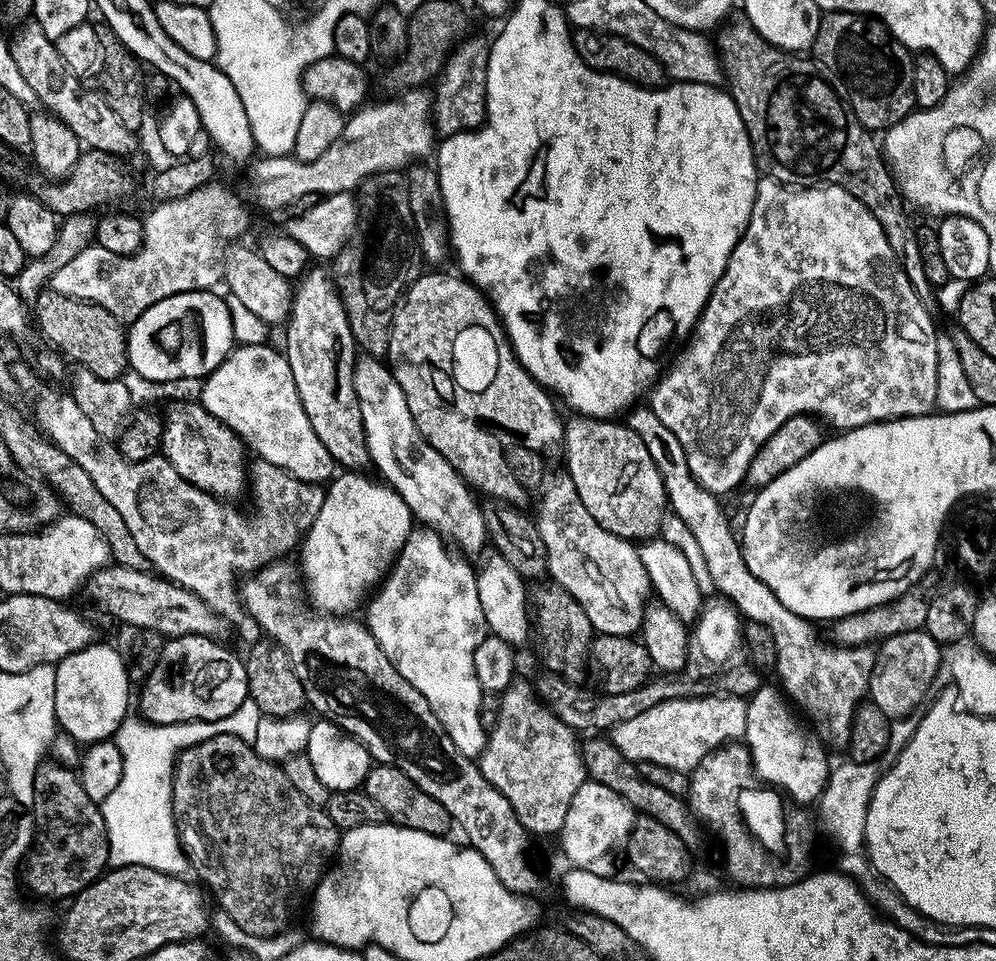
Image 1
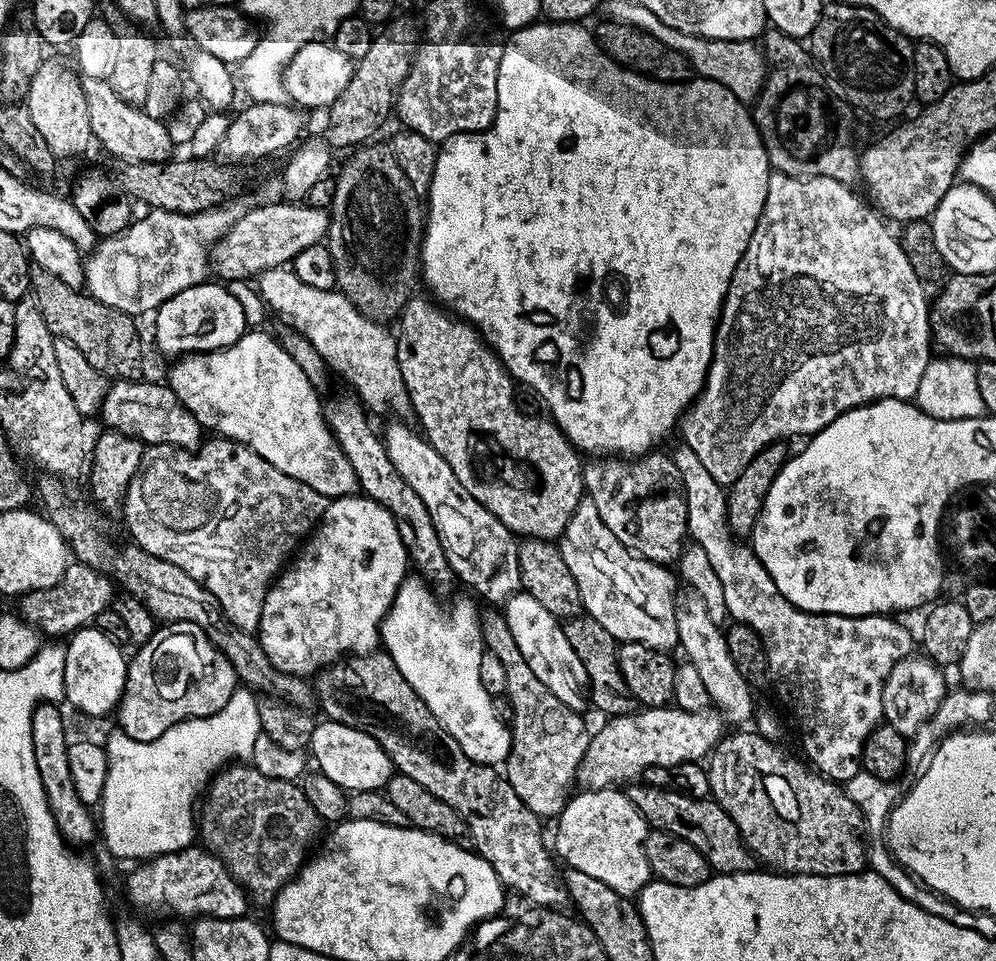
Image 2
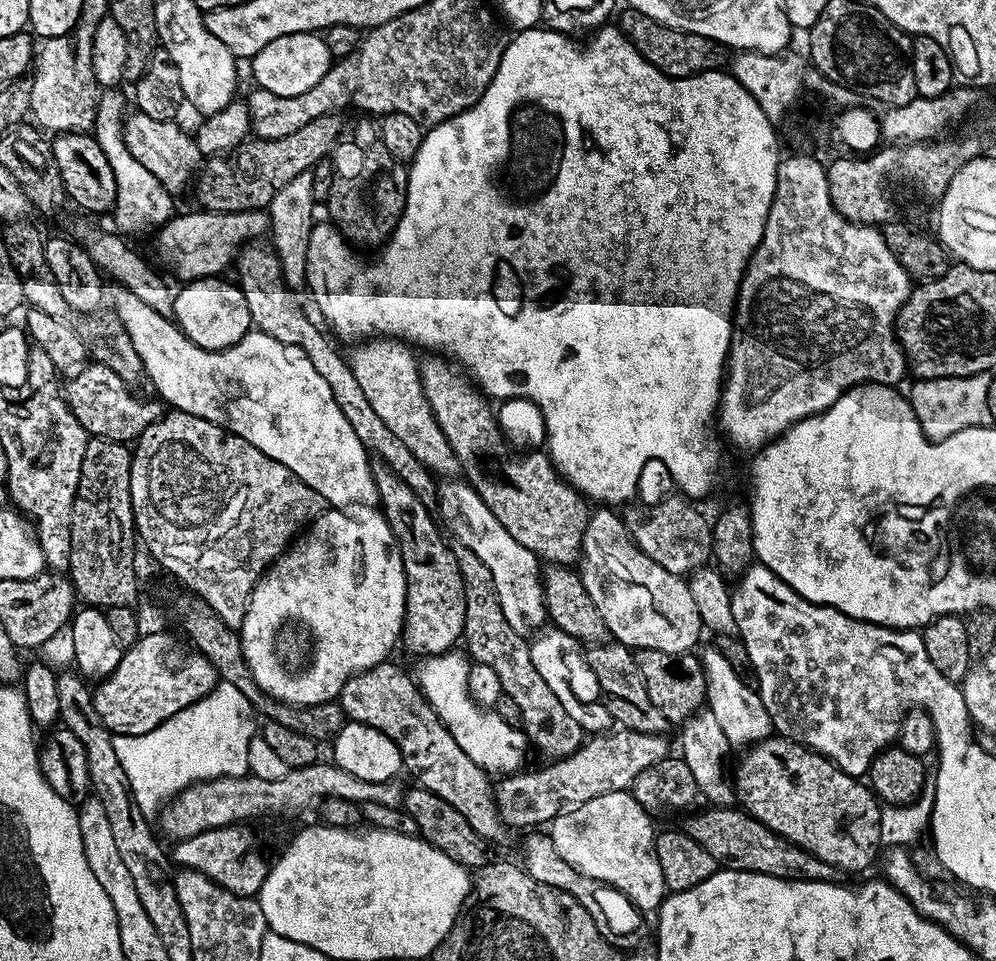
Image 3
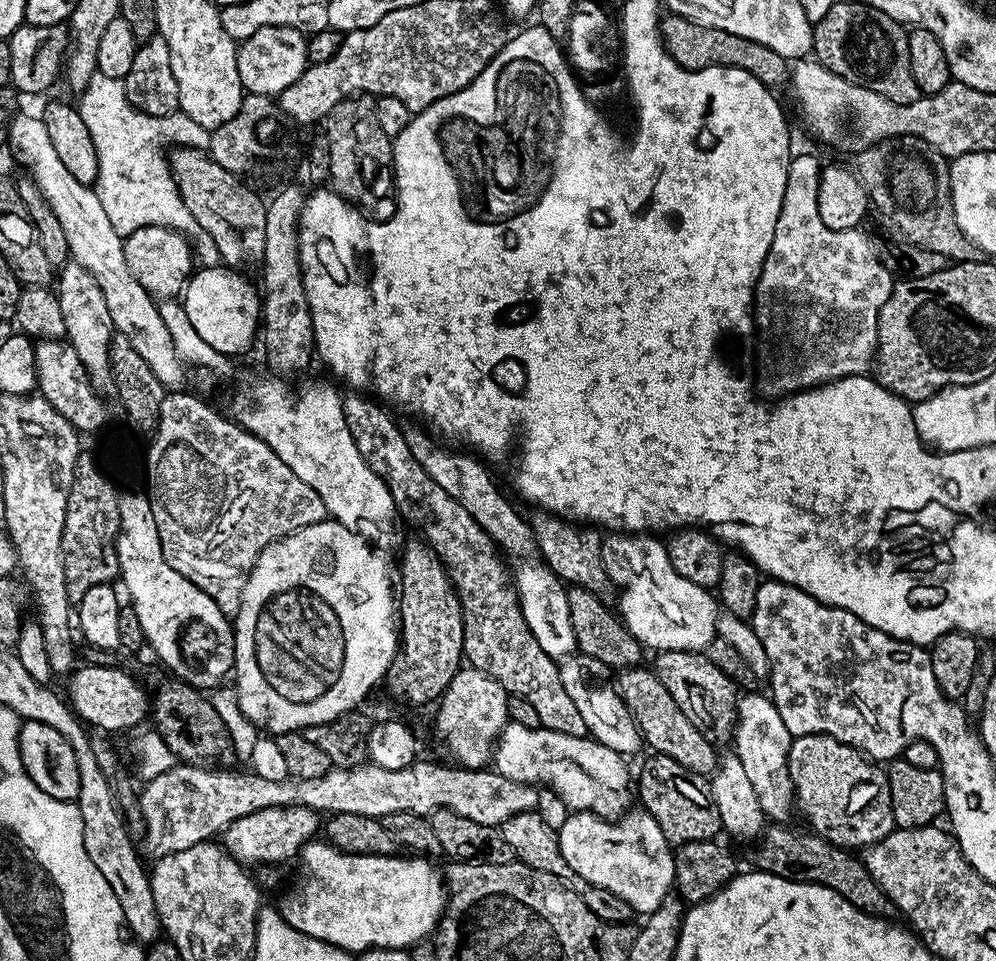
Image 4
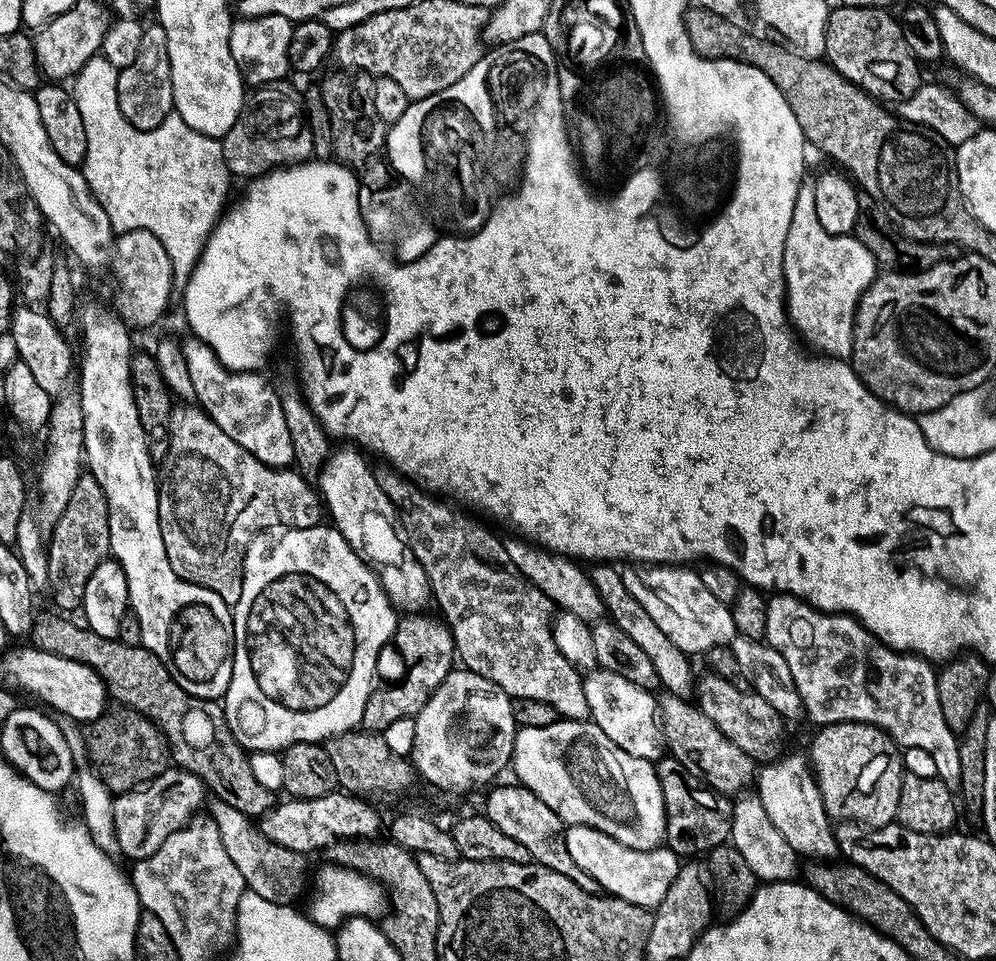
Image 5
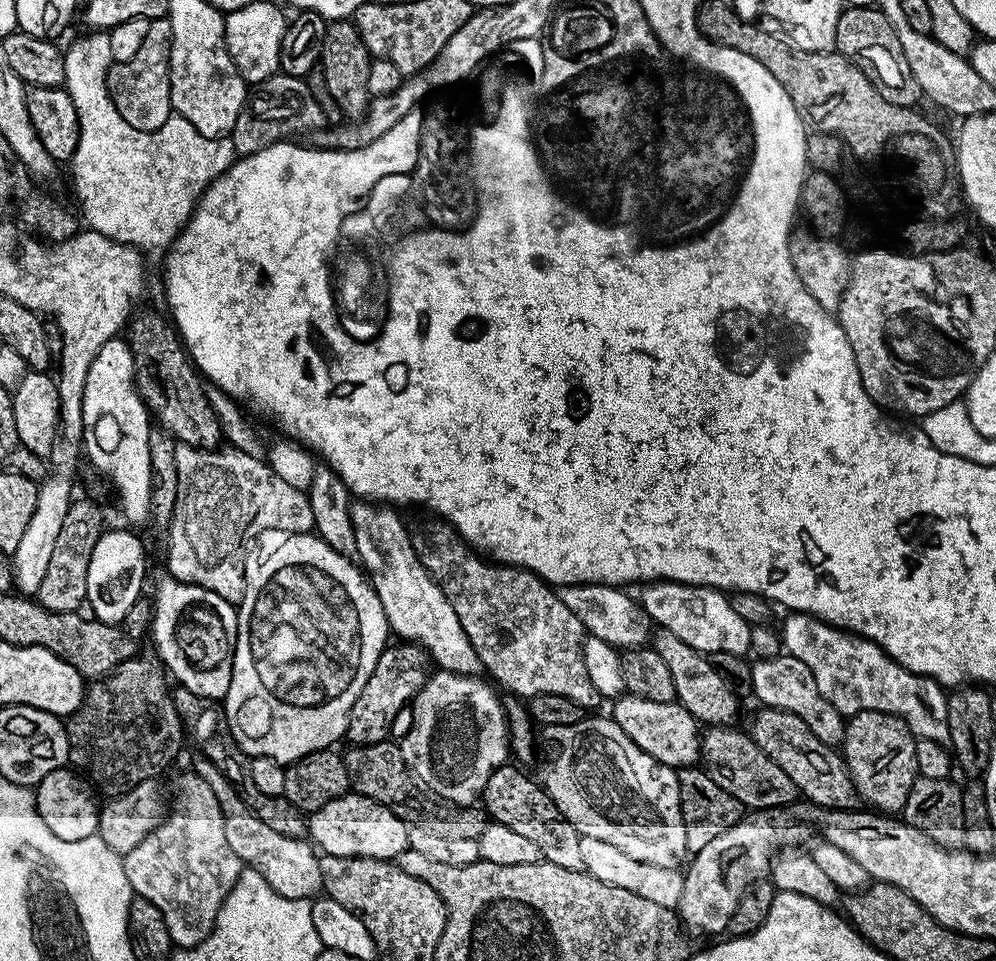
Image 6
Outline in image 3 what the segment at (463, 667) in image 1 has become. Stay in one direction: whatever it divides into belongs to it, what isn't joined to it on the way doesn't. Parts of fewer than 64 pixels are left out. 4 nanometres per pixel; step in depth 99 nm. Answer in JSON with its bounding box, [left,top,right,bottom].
[418,650,530,774]

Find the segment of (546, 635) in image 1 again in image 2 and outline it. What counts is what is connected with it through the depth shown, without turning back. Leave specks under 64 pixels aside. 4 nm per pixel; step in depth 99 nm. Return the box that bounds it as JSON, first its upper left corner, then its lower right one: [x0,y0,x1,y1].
[563,614,638,717]

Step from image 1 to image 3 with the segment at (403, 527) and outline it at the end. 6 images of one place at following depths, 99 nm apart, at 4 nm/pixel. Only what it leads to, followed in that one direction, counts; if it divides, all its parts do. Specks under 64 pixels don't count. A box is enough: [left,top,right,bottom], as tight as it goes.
[238,510,406,706]

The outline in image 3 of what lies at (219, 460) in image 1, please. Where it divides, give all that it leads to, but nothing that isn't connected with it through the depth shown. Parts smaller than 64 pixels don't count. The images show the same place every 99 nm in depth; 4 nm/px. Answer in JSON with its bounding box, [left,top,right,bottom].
[63,362,166,444]

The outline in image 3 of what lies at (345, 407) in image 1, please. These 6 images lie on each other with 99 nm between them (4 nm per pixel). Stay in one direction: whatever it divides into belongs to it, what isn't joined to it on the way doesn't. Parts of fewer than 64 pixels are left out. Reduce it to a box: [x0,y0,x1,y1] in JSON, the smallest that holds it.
[372,462,466,658]

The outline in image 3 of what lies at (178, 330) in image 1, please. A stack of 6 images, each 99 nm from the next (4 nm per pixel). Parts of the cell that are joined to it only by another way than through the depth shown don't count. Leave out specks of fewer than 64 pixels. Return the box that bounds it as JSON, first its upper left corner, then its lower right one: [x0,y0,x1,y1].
[173,278,253,352]

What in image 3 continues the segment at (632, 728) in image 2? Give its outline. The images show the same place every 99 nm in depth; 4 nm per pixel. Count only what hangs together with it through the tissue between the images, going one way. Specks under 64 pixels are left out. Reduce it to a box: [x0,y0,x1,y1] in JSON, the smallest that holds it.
[494,730,670,830]

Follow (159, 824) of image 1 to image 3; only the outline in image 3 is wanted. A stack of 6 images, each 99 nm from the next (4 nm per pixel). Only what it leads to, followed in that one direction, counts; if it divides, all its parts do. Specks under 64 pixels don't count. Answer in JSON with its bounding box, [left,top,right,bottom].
[114,681,256,818]

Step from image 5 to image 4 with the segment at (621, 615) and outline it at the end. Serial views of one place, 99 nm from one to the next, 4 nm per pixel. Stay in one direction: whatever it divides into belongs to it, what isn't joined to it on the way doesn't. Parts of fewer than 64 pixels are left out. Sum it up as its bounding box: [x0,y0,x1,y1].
[530,510,614,598]

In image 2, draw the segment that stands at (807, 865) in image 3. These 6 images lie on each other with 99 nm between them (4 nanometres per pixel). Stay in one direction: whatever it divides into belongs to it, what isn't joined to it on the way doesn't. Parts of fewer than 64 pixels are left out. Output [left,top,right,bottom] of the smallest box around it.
[626,782,757,876]

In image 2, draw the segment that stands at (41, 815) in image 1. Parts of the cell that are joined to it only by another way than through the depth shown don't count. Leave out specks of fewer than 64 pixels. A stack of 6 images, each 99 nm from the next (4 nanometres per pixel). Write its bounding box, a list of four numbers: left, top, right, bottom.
[30,702,98,845]

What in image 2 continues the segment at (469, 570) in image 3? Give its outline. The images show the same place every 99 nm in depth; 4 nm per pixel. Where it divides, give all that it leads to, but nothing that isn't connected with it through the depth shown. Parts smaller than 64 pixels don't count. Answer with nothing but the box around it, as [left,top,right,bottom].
[480,610,589,818]

